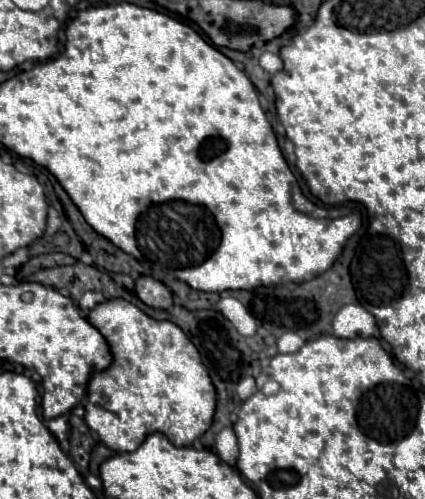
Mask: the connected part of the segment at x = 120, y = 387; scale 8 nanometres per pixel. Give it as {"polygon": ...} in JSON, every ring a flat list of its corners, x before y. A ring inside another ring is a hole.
{"polygon":[[125,299,101,303,87,317,107,339,113,353,111,367,93,373,85,407,85,421,89,429,93,429,109,449,133,451,141,441,145,441,145,437,149,437,149,433,165,433,173,445,184,447,191,445,211,427,215,413,215,387,201,363,199,351,175,323,155,321]]}

